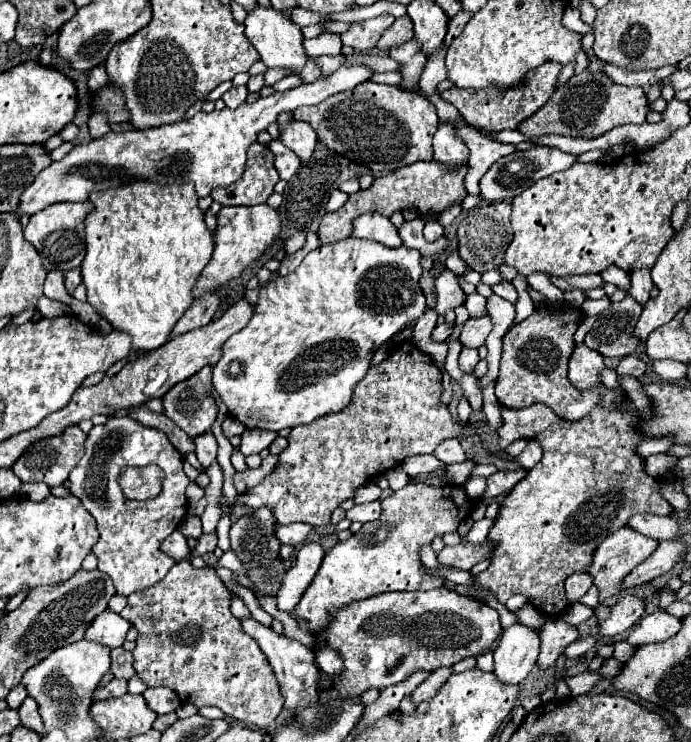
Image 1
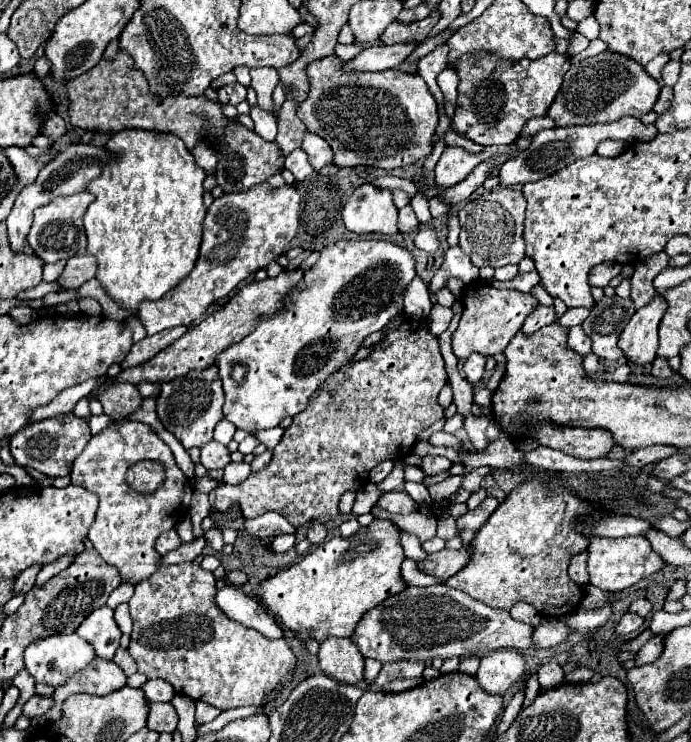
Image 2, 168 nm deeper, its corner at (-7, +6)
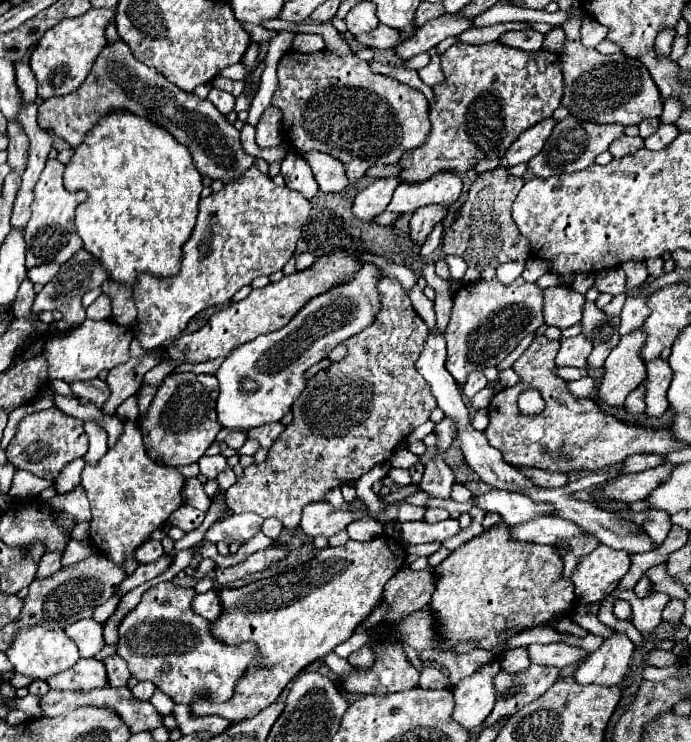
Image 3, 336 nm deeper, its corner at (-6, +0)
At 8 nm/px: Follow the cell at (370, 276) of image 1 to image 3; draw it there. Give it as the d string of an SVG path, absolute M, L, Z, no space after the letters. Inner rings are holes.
M364 263L350 283L314 297L286 327L230 351L216 373L216 379L220 381L220 395L216 399L218 423L228 429L250 429L280 421L292 409L294 399L298 399L306 385L304 371L324 359L326 353L344 339L356 335L374 321L374 315L378 313L376 283L378 267L374 263Z

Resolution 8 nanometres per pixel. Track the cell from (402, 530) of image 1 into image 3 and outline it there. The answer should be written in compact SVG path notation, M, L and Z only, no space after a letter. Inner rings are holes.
M380 535L366 543L348 541L342 547L324 547L304 565L238 589L220 589L222 613L212 621L210 633L226 645L254 643L262 661L246 669L234 687L234 697L226 703L210 703L204 697L206 693L200 691L200 699L190 705L190 715L218 715L228 721L242 721L274 703L304 667L326 657L336 645L350 639L354 629L378 607L382 587L398 573L404 561L404 545L392 543L388 535Z

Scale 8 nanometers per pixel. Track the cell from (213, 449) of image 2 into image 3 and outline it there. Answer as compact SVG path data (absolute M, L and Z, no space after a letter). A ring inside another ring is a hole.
M204 455L198 461L198 465L200 465L200 473L204 473L208 479L216 479L216 475L226 469L226 457L224 455L214 455L214 457Z

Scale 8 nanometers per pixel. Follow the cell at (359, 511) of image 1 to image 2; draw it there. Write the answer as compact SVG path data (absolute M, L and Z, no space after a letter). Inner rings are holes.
M403 489L391 491L391 493L383 493L379 497L379 501L377 501L377 507L379 509L385 509L389 513L401 513L401 515L407 515L407 513L417 511L417 503Z

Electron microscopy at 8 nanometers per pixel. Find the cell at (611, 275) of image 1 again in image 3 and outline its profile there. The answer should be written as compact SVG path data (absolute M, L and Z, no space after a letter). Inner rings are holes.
M625 294L615 296L613 297L612 301L603 308L603 311L607 315L619 316L621 313L622 307L625 303L625 300L626 300Z

